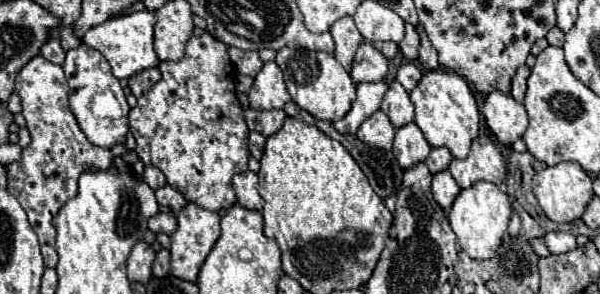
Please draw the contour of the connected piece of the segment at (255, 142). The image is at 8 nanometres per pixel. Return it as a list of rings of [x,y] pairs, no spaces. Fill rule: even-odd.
[[[250,133],[250,153],[252,153],[252,157],[254,159],[260,159],[262,155],[262,149],[264,149],[264,141],[266,141],[266,137],[264,135],[260,135],[260,133]]]

